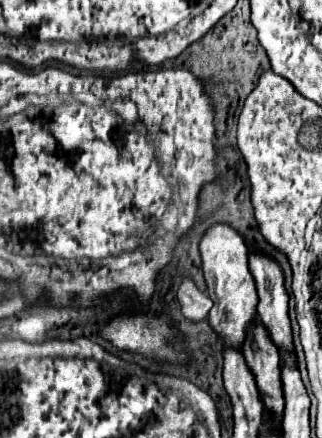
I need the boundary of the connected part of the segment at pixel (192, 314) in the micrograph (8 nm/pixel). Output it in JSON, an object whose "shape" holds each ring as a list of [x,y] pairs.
{"shape":[[[188,275],[182,277],[182,285],[178,289],[178,301],[182,305],[182,315],[184,319],[192,321],[192,323],[198,323],[202,319],[206,319],[210,307],[212,307],[212,299],[202,293]]]}

